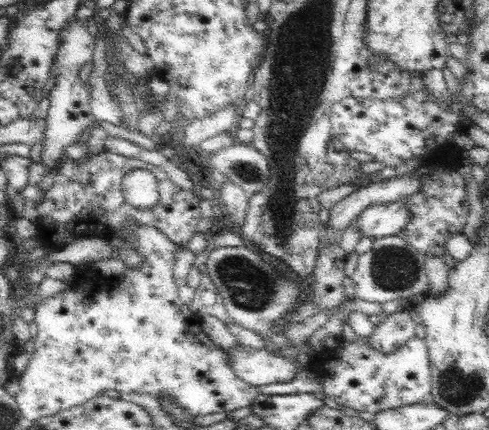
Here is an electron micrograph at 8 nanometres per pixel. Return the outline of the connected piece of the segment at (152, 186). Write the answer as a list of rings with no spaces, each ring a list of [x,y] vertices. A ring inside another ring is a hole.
[[[146,172],[127,173],[122,179],[122,194],[135,209],[153,209],[159,203],[157,178]]]

